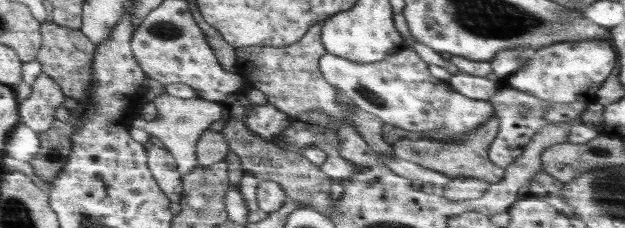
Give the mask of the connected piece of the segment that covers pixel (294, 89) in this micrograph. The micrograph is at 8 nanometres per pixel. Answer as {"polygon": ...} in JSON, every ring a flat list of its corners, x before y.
{"polygon":[[324,21,316,22,298,40,297,43,283,46,247,46,236,48,236,72,243,75,251,88,267,95,268,104,276,106,279,110,295,116,299,113,317,109,323,111,328,117,337,119,340,124,347,121,353,125,362,136,373,153,377,155,393,155,391,144,383,138,382,128,385,123,370,112,359,108,341,108,336,101,336,88,329,84,321,74,318,67,321,55,326,52,321,42,321,31]]}

